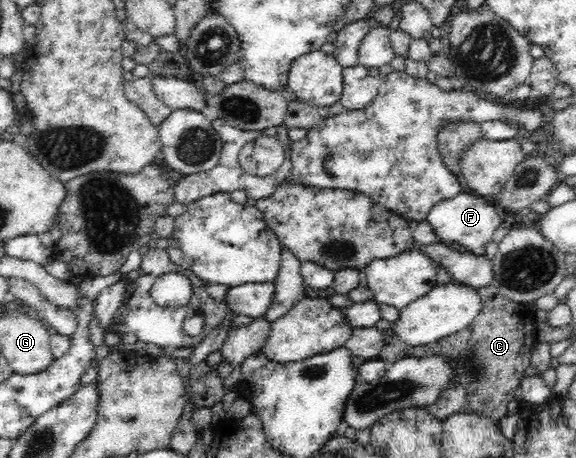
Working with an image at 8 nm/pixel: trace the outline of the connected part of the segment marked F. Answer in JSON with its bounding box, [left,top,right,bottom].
[426,193,501,256]

